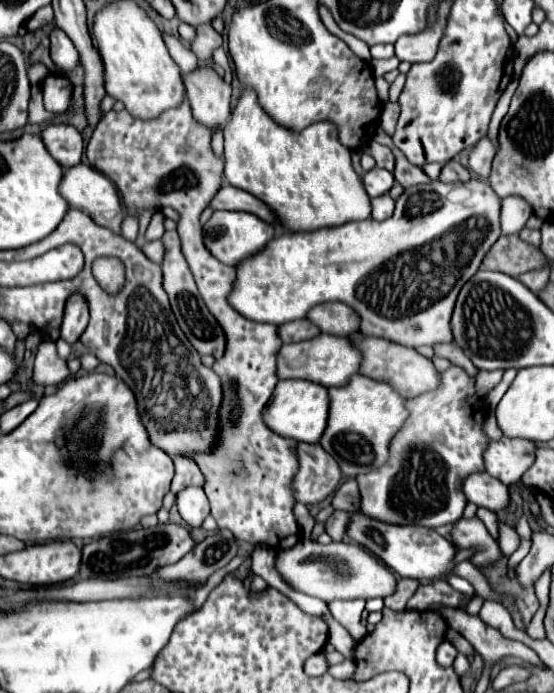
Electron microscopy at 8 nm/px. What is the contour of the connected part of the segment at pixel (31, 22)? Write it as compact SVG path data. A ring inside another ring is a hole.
M46 5L46 7L38 9L38 11L26 21L26 29L28 29L28 31L36 31L36 29L40 29L42 25L46 25L46 23L50 23L50 21L52 21L52 7Z

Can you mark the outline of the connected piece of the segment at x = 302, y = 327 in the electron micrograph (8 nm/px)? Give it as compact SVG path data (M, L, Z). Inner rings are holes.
M296 319L296 321L288 321L278 325L278 337L282 339L282 343L296 343L296 341L306 341L312 339L320 333L318 327L314 327L308 319Z

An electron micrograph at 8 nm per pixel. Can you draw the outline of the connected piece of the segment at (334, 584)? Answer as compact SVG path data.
M304 539L290 549L278 551L274 563L278 575L300 593L310 597L318 597L324 603L334 599L372 599L372 597L386 597L396 587L394 573L380 563L372 553L362 549L354 543L328 543L320 545L318 541Z

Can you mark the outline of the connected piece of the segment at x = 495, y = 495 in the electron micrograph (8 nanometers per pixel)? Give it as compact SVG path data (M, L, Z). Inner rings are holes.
M474 473L464 481L464 493L468 501L478 507L486 507L494 513L510 507L510 491L504 483L490 477L488 473Z

